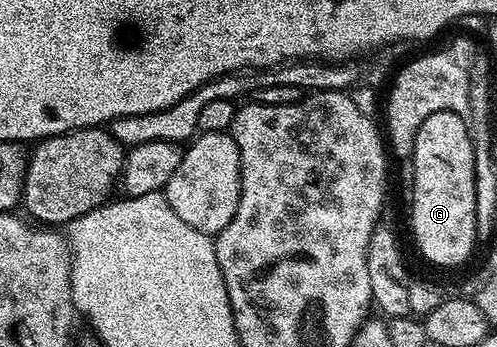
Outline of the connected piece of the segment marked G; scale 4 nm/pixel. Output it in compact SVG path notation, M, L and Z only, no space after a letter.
M438 111L420 125L410 158L412 164L412 237L432 265L460 265L478 245L476 240L476 165L469 122L461 114Z

